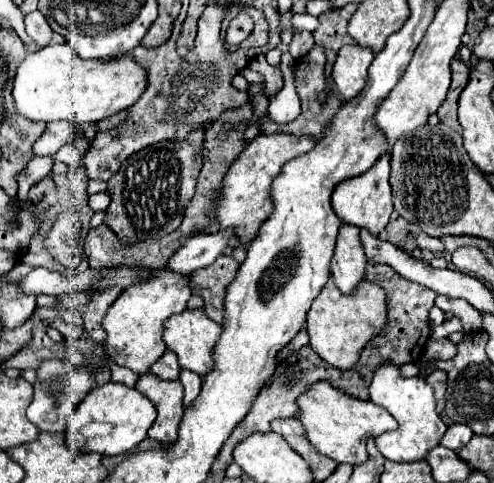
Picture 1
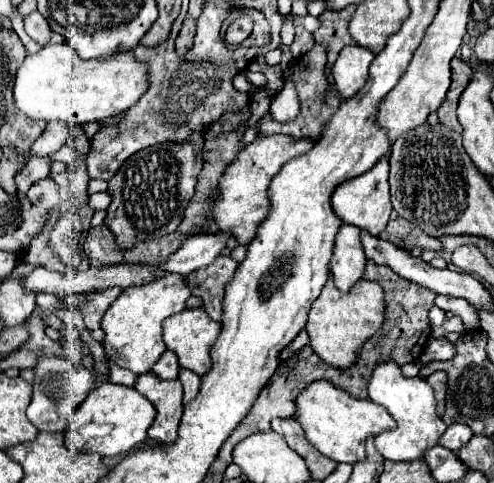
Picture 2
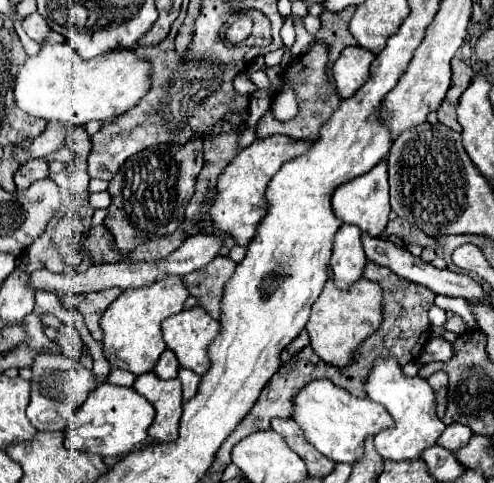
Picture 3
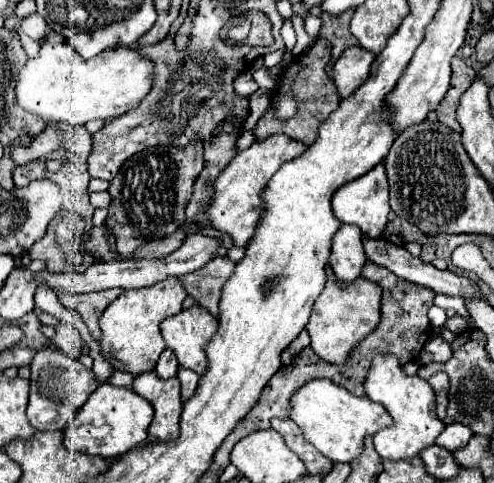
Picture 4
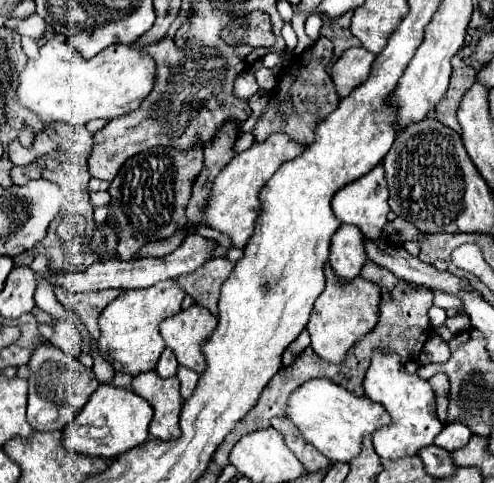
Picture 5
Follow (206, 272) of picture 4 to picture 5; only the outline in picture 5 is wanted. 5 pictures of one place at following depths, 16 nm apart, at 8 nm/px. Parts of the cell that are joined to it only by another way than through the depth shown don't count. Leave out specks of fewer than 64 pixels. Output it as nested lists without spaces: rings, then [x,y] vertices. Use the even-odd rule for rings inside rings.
[[[212,258],[192,274],[180,276],[178,282],[196,300],[196,304],[208,308],[214,316],[218,316],[220,288],[224,280],[228,280],[232,270],[234,262],[230,262],[228,258]]]

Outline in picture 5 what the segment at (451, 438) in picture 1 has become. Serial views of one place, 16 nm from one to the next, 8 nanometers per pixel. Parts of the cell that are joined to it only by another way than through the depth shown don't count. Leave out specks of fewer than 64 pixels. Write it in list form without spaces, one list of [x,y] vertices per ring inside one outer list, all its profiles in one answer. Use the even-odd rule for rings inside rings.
[[[454,422],[454,424],[446,424],[444,426],[444,430],[436,436],[434,444],[444,448],[444,450],[448,450],[448,452],[454,452],[454,450],[466,446],[470,436],[472,436],[472,432],[470,432],[468,426]]]

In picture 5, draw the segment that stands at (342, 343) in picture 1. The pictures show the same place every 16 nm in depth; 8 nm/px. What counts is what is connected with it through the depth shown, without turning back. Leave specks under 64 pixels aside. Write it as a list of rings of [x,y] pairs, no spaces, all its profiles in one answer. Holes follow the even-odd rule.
[[[326,264],[326,288],[318,296],[312,308],[310,322],[306,324],[306,330],[310,332],[310,338],[312,338],[312,344],[310,344],[312,350],[320,358],[332,364],[342,364],[344,356],[348,354],[348,348],[352,348],[356,340],[362,340],[364,334],[376,328],[378,310],[380,310],[380,288],[376,288],[376,284],[358,276],[352,282],[342,286],[338,284],[338,278],[332,272],[332,268]]]

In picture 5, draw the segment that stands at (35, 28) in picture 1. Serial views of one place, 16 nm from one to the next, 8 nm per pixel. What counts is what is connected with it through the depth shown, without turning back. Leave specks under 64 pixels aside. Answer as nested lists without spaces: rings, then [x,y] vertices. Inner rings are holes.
[[[32,14],[32,16],[24,18],[24,20],[20,20],[18,32],[20,32],[20,34],[26,34],[26,36],[30,36],[30,38],[34,38],[34,40],[38,40],[38,38],[44,36],[44,32],[46,32],[46,22],[44,22],[38,14]]]

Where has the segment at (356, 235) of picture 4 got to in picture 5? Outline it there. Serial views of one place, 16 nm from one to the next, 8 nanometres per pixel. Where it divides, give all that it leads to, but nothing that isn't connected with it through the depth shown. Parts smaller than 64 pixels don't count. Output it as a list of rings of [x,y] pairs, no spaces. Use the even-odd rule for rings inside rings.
[[[342,224],[332,236],[330,248],[330,266],[334,274],[340,278],[340,282],[348,282],[360,276],[364,264],[366,252],[362,232],[352,224]]]

